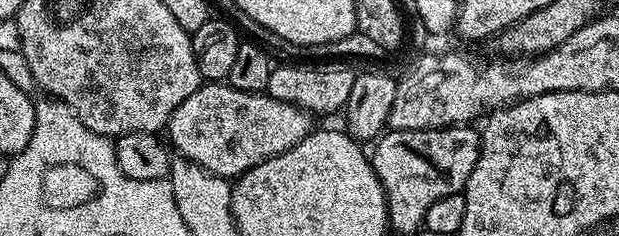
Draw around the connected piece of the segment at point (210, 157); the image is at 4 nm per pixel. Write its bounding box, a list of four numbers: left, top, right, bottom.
[168,82,315,180]

